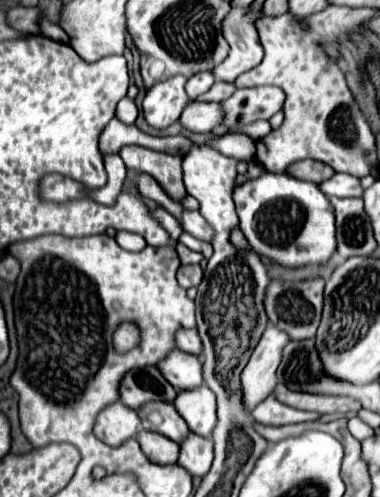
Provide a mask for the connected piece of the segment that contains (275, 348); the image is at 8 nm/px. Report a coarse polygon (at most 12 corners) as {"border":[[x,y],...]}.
{"border":[[268,326],[242,372],[246,410],[274,392],[290,342]]}

